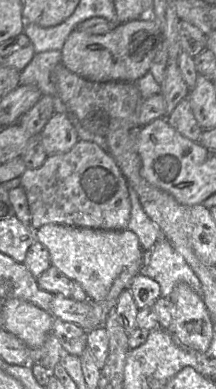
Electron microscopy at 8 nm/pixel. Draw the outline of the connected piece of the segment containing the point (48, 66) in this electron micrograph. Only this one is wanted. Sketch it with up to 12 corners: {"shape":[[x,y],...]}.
{"shape":[[61,50],[35,54],[20,84],[53,94],[50,73],[62,64]]}

